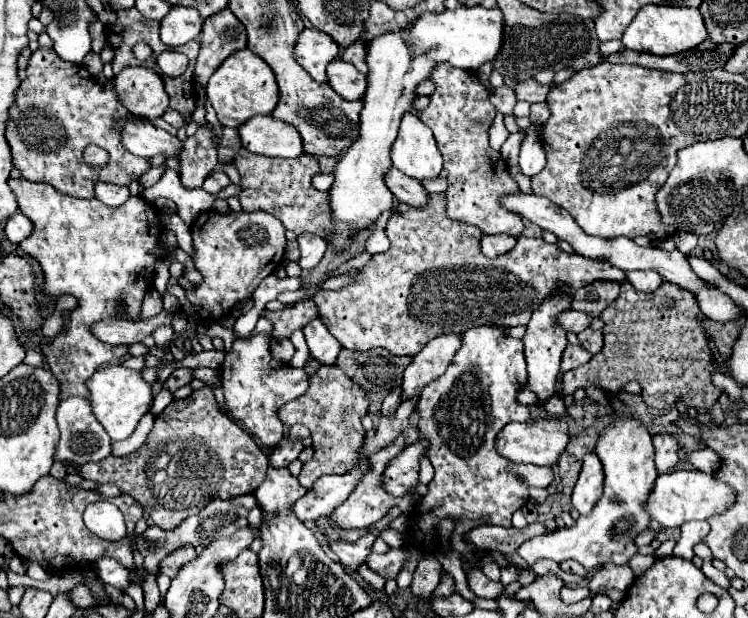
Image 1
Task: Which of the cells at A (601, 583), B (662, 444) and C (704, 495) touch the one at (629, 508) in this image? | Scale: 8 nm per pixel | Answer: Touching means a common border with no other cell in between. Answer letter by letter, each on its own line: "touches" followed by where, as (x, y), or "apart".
A: touches (608, 563)
B: touches (652, 456)
C: touches (648, 498)

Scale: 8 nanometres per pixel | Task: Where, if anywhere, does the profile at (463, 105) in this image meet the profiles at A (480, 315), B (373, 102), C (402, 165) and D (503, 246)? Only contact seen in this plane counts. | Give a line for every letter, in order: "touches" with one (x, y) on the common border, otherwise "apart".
A: touches (459, 220)
B: touches (453, 66)
C: touches (433, 136)
D: touches (499, 233)

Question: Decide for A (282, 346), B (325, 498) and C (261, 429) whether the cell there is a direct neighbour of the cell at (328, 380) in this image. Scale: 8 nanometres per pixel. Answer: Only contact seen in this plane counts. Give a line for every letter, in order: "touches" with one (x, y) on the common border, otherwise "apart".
A: apart
B: touches (334, 474)
C: touches (288, 402)

